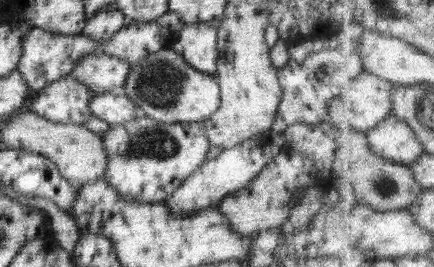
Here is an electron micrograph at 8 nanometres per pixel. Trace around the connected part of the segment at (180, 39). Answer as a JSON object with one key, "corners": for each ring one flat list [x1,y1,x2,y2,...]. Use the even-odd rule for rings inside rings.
{"corners":[[210,24,185,25,169,47,186,58,196,70,218,78,218,30]]}

